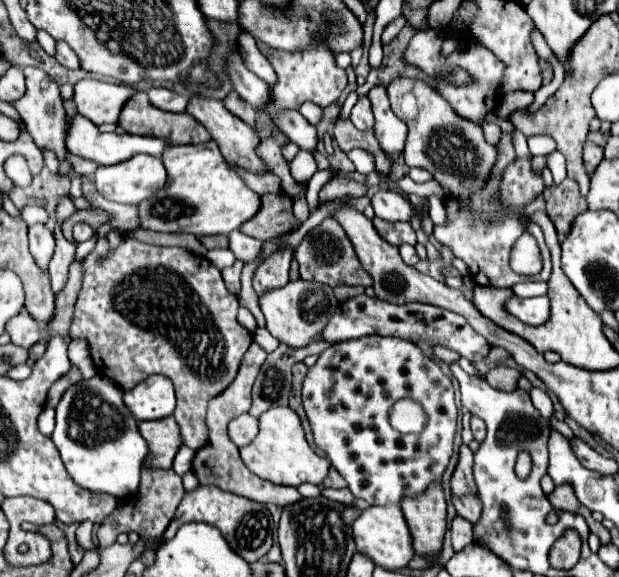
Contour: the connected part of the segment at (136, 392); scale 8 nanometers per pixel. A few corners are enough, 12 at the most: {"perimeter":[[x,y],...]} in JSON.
{"perimeter":[[160,374],[124,392],[136,420],[168,418],[172,382]]}

